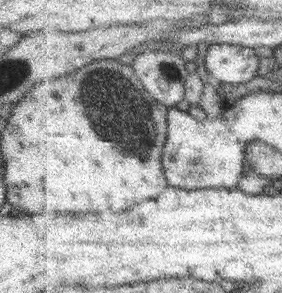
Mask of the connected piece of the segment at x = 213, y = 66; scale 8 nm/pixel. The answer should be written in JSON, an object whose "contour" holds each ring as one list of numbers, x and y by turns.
{"contour":[[217,43,208,49,205,57,206,68,210,76,219,85,239,87,241,84,253,80,259,74,261,57,257,56,256,48,235,44]]}

